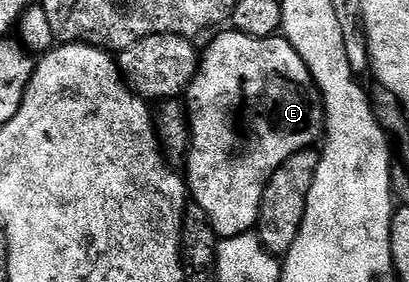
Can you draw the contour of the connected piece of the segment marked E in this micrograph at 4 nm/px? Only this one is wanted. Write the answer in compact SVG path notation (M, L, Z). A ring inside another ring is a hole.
M227 29L223 35L218 35L211 41L210 48L201 56L198 78L195 79L188 92L188 118L190 121L190 151L186 155L184 164L184 178L188 184L188 191L193 202L202 207L204 213L208 213L214 232L219 237L227 239L245 235L257 228L258 214L262 211L262 202L268 181L276 173L276 169L280 169L280 165L284 161L288 161L288 157L313 148L323 138L326 129L326 106L322 104L322 94L318 86L314 84L312 73L306 68L306 63L300 57L300 53L296 53L294 46L285 37L257 39L248 37L239 31Z

